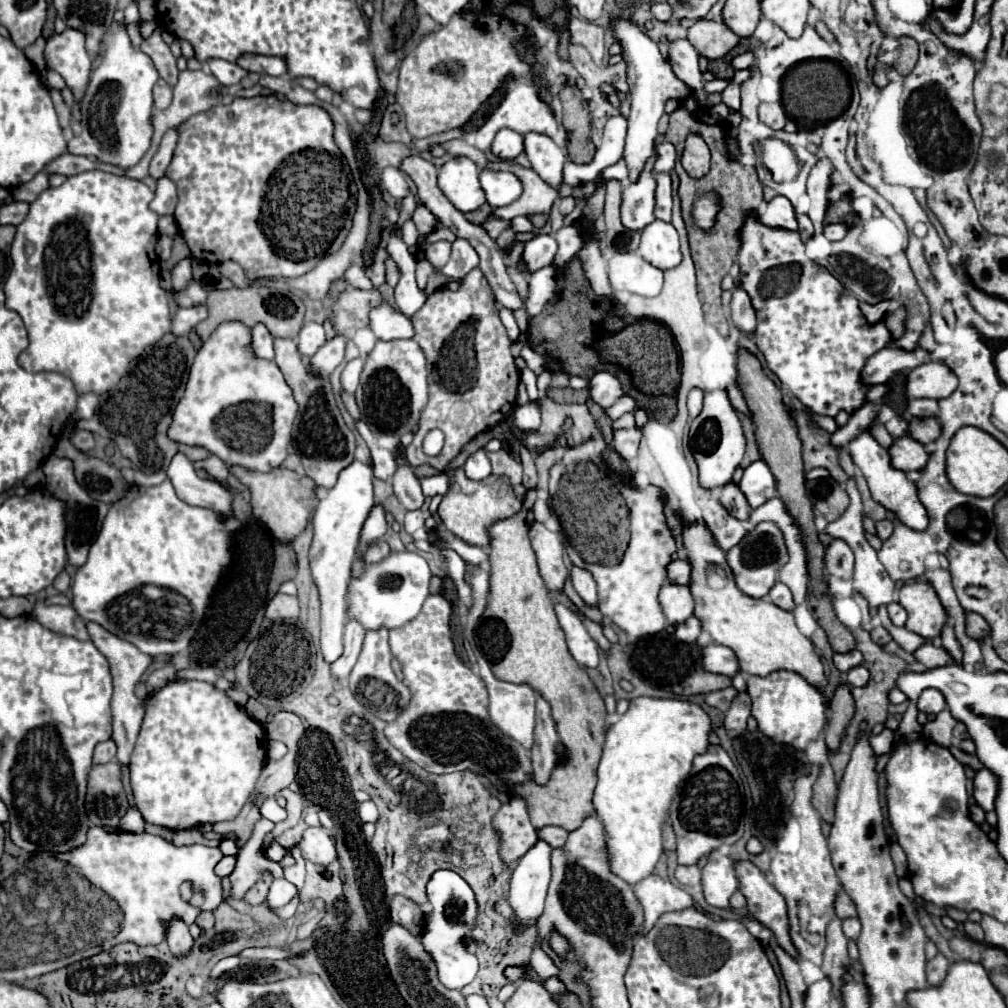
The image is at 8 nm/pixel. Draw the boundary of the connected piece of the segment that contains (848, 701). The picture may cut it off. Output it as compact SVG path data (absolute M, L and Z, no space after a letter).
M847 686L837 688L837 692L835 692L833 700L831 700L831 714L829 714L827 726L825 726L827 748L831 748L831 750L839 748L841 734L845 732L853 712L855 712L855 702L853 702L853 696L849 694Z

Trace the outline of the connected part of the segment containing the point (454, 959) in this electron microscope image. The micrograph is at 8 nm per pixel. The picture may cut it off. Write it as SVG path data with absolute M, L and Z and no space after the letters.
M437 870L427 884L427 896L429 896L429 904L425 912L427 928L421 936L421 942L437 964L441 984L449 990L461 990L463 986L473 982L477 974L477 958L469 954L467 946L463 944L463 938L471 936L471 928L475 926L475 916L477 916L475 896L469 884L453 870Z

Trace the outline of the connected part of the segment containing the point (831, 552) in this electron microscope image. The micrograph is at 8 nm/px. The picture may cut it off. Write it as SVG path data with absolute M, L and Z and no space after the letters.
M833 540L825 552L825 570L831 576L851 580L853 578L853 552L843 540Z

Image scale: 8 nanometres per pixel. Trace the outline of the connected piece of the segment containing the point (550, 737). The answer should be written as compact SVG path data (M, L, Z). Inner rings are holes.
M539 696L537 698L537 716L535 716L535 746L531 748L533 762L533 778L537 784L545 784L549 780L551 768L557 762L555 748L559 744L559 736L555 730L555 722L551 718L549 704Z

